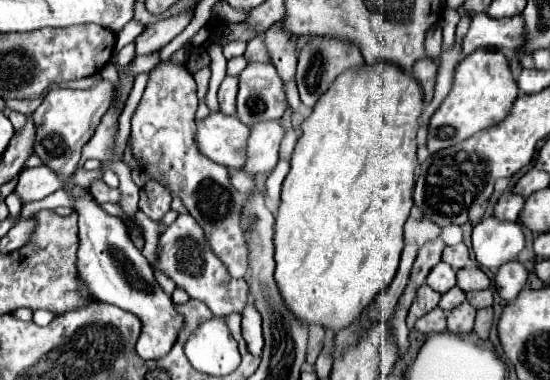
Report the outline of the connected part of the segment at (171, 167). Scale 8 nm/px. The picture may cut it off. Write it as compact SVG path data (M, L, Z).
M165 60L149 72L145 94L133 112L129 146L135 158L143 160L145 172L153 180L161 180L173 194L181 198L197 224L205 230L211 250L223 260L233 278L247 272L247 244L239 226L245 194L229 184L225 166L201 156L195 144L195 80L179 62Z

